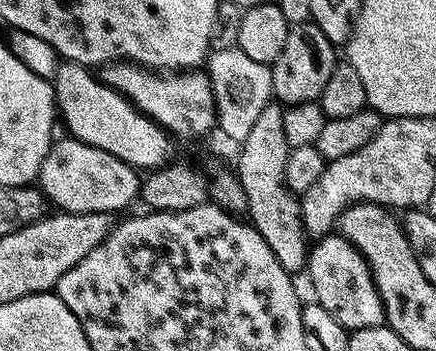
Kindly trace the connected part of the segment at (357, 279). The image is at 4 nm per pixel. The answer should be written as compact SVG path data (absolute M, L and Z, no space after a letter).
M323 235L316 241L319 242L310 246L305 273L311 276L311 289L315 292L314 300L318 305L325 307L325 311L329 311L329 315L333 315L333 319L337 319L337 323L341 323L348 331L384 324L381 295L373 283L367 260L359 254L357 247L338 235Z

